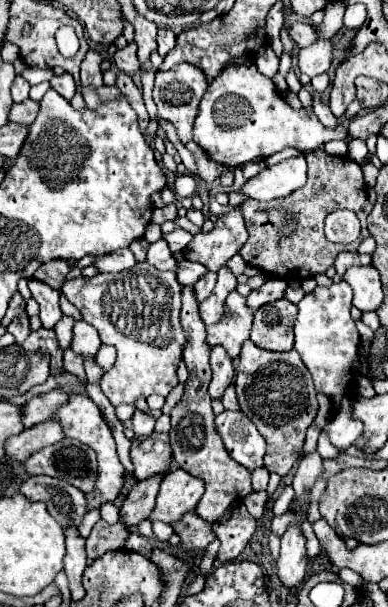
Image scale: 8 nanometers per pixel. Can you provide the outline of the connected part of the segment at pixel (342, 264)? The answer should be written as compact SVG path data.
M341 253L337 259L335 259L335 269L337 273L343 277L345 271L353 265L371 265L371 255L361 255L361 253Z

